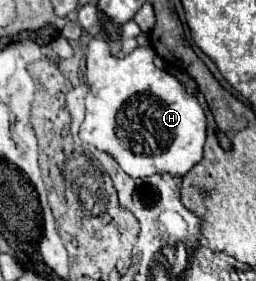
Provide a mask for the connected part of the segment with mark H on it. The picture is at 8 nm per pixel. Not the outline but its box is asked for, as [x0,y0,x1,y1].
[80,37,206,177]

